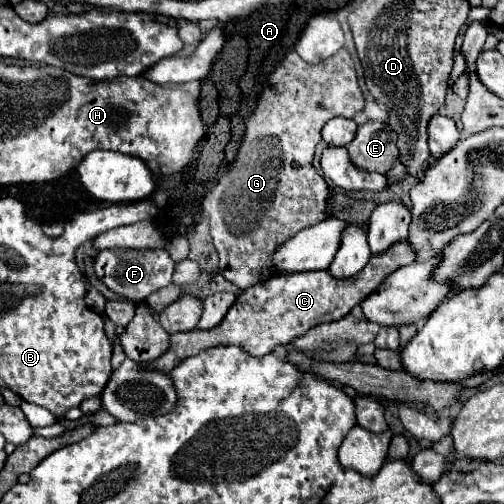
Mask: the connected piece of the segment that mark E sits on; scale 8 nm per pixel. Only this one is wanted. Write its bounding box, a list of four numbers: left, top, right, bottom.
[346,121,398,173]

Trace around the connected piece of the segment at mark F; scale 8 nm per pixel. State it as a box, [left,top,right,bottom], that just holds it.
[94,249,174,301]

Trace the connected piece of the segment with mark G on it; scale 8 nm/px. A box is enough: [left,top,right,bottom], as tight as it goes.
[202,47,364,289]

